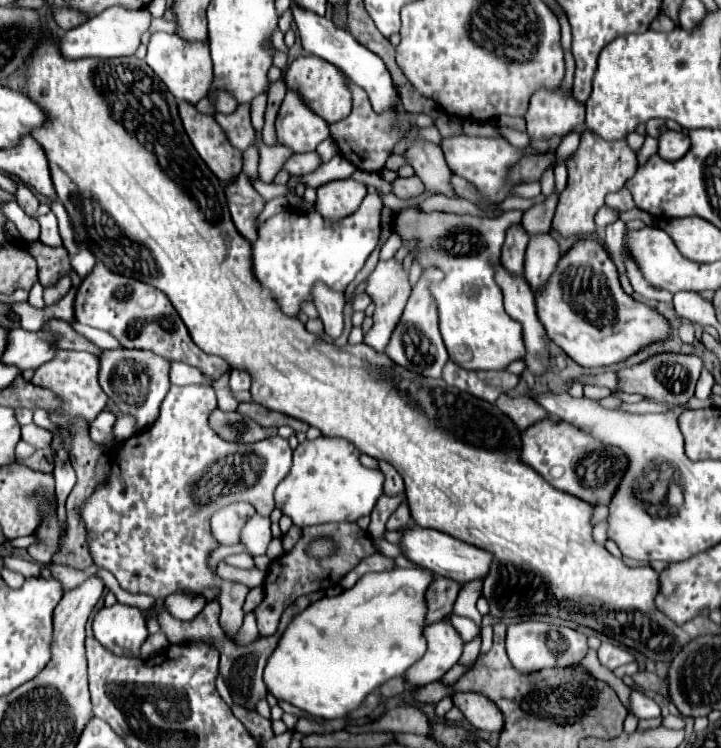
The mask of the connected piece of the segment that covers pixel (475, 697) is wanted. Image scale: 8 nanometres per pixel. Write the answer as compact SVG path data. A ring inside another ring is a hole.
M457 692L457 696L453 696L453 704L465 714L473 728L501 732L503 714L487 696L481 696L479 692Z

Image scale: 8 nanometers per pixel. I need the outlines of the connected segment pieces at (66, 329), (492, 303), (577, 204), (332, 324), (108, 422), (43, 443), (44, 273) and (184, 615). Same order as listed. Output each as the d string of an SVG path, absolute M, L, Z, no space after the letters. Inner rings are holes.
M51 318L49 322L43 324L43 330L49 330L53 334L59 336L57 340L57 346L59 348L67 348L67 350L85 350L85 352L91 352L95 356L99 356L99 348L89 342L85 336L81 336L79 332L73 330L73 326L65 320L59 320L59 318Z
M415 208L397 210L393 230L403 236L403 240L419 238L419 254L415 256L421 266L435 264L445 272L445 278L439 284L431 286L431 292L437 300L441 336L445 340L449 358L465 370L503 370L511 362L525 356L521 324L513 320L503 308L501 288L493 280L491 262L497 262L501 256L501 246L505 240L505 230L511 224L521 222L523 212L511 210L499 218L475 218L475 216L457 216L447 212L421 214ZM455 232L469 234L469 252L451 254L443 248L443 242Z
M583 130L577 150L567 158L569 182L559 196L553 228L561 232L563 236L573 236L573 238L585 238L595 234L593 216L605 204L605 196L609 192L621 190L625 180L635 174L637 166L639 166L637 152L629 148L627 140L607 142L607 140L601 140L601 136L593 136L593 132Z
M315 284L313 286L313 304L319 312L319 318L325 324L325 332L333 338L341 336L345 292L333 292L333 288L325 288L325 284Z
M101 412L93 422L91 422L91 428L89 428L89 432L91 432L91 438L97 442L97 444L101 444L101 446L107 446L109 442L113 442L115 440L115 436L113 436L113 424L115 424L115 414L113 412Z
M29 424L23 426L23 440L35 448L47 448L47 444L51 442L51 434L45 428L39 428L37 424Z
M27 242L25 248L29 248L29 254L37 260L39 282L43 286L51 286L63 274L71 272L71 260L69 260L69 252L65 246L51 248L41 242Z
M175 592L165 600L165 608L169 610L169 614L179 620L193 620L205 604L207 598L203 594L191 594L191 592Z

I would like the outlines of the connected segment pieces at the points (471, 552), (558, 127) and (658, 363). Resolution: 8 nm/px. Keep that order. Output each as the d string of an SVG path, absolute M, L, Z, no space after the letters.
M411 522L409 526L403 528L401 546L405 550L405 556L409 560L413 560L415 564L433 570L439 576L457 580L459 584L467 584L467 582L473 582L473 580L483 580L485 572L489 572L489 564L493 562L493 556L489 556L489 552L485 552L483 548L463 544L461 540L457 540L449 534L443 534L439 530L433 530L433 528L421 528L415 522Z
M541 88L533 94L527 110L527 134L533 140L565 136L569 130L583 126L585 106L575 102L573 96L565 96L561 90L549 92Z
M663 352L647 358L645 362L623 368L617 372L619 376L619 390L623 392L639 392L647 396L653 402L661 402L667 406L683 406L695 392L695 382L701 372L701 358L695 354L673 354L673 352Z

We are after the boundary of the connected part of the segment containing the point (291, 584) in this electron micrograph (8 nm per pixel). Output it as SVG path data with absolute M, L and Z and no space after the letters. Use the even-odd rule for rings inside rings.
M355 522L353 524L317 524L313 526L313 534L327 534L331 538L337 538L337 554L329 556L329 558L311 558L305 554L305 528L301 538L297 540L297 544L285 552L283 556L279 556L277 560L273 560L267 568L267 578L265 578L265 598L263 602L253 610L255 618L257 618L257 626L259 626L259 634L261 636L271 636L277 632L279 626L279 618L283 614L283 610L293 604L299 596L309 594L309 592L317 592L317 590L327 590L331 586L337 586L341 582L341 578L359 564L359 560L371 556L377 552L373 538L367 530L361 530Z

